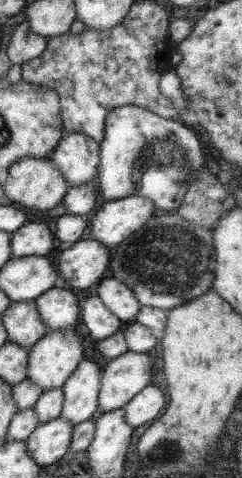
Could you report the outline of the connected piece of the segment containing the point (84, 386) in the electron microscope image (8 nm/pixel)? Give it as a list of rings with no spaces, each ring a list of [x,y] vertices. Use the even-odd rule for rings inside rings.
[[[82,357],[72,375],[61,388],[63,393],[62,418],[72,424],[97,414],[99,411],[97,396],[101,382],[101,373],[94,361]]]

